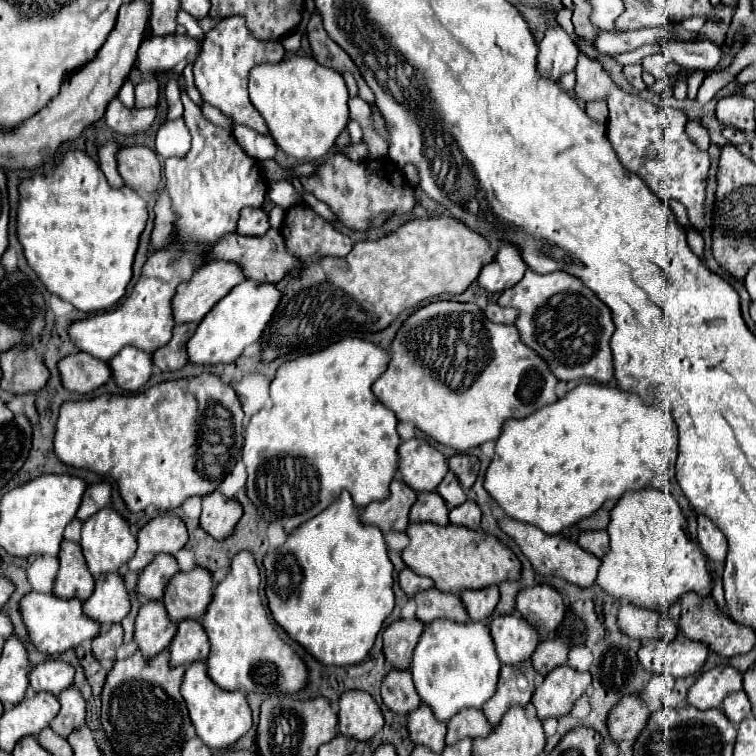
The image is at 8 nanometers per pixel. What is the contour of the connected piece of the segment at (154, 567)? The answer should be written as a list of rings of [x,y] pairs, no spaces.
[[[159,555],[155,557],[155,561],[151,561],[151,565],[147,565],[141,573],[139,573],[139,581],[137,581],[137,595],[149,601],[159,601],[163,597],[163,589],[167,585],[167,581],[179,571],[177,561],[171,555]]]

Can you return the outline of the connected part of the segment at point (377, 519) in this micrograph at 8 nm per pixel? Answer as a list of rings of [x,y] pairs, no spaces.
[[[399,477],[389,483],[389,497],[385,501],[369,503],[361,513],[361,523],[375,525],[383,533],[405,531],[409,525],[409,509],[415,503],[417,493],[409,489]]]

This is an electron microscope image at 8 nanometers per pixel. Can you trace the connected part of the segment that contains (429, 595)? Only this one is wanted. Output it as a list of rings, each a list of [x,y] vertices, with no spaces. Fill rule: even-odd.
[[[427,589],[423,593],[417,593],[417,619],[425,625],[429,625],[435,619],[451,619],[457,623],[465,623],[467,611],[461,603],[461,599],[453,593],[439,593],[439,589]]]

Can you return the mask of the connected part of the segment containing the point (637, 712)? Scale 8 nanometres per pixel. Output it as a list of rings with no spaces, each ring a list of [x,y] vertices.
[[[641,695],[623,697],[623,701],[619,701],[619,705],[615,705],[607,717],[609,737],[617,745],[623,741],[635,741],[647,725],[647,717],[649,711],[645,709]]]

